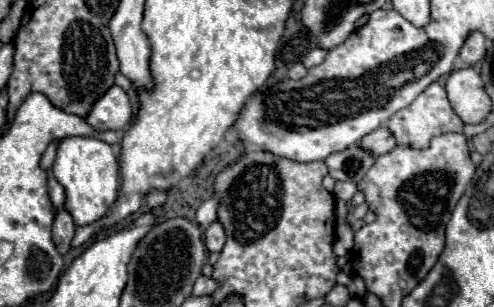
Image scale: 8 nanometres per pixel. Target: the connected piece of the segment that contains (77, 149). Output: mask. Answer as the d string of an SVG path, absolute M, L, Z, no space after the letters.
M67 136L57 146L57 156L53 162L53 176L65 188L67 202L65 208L71 212L77 226L91 224L107 214L111 204L117 198L119 190L119 160L113 154L113 148L89 136Z

